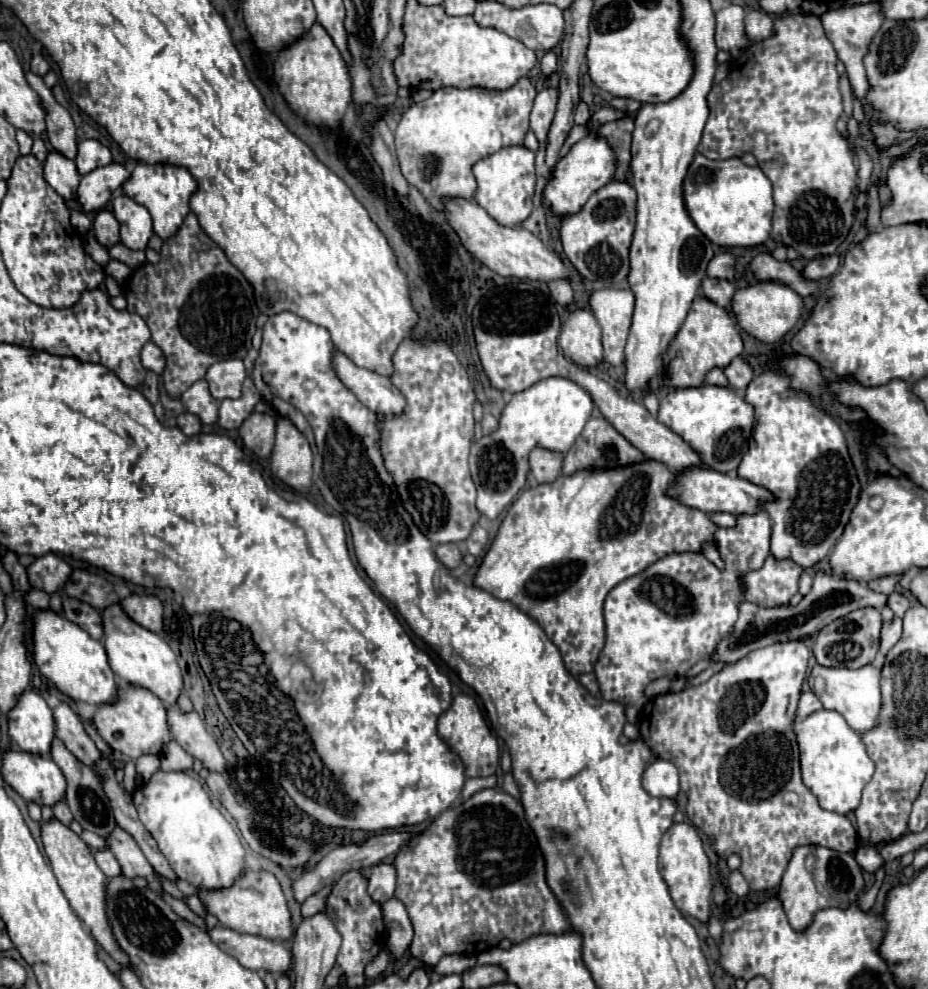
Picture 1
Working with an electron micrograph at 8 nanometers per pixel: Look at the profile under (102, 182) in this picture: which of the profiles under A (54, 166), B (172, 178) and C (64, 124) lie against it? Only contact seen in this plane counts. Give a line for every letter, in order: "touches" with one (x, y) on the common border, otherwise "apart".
A: touches (77, 188)
B: touches (126, 179)
C: apart

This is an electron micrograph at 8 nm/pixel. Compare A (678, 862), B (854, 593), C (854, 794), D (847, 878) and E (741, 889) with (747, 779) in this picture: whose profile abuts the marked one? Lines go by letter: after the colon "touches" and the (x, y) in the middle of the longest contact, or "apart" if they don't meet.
A: touches (695, 827)
B: touches (767, 646)
C: touches (802, 779)
D: touches (810, 844)
E: touches (745, 879)

